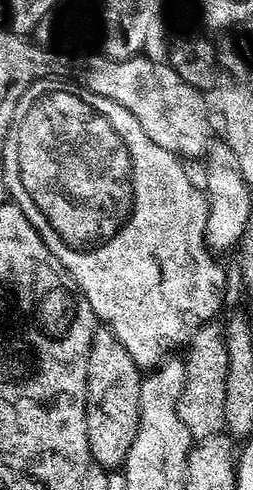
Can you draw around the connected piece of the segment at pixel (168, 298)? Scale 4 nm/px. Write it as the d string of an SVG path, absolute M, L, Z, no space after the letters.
M132 113L128 124L132 124L132 130L122 134L122 146L128 146L128 160L134 160L136 186L140 188L130 224L118 230L118 240L102 240L94 254L74 250L70 244L58 244L64 250L52 253L90 302L97 321L111 329L140 369L151 370L169 359L179 344L187 345L203 324L211 324L219 317L216 315L224 304L224 272L207 242L207 195L194 189L186 178L181 157L152 142Z

